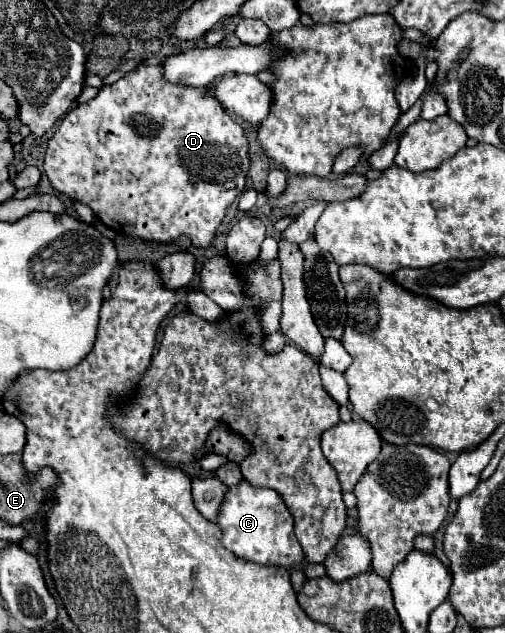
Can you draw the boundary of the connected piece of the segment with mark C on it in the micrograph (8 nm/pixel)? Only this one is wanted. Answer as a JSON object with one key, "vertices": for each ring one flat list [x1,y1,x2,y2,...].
{"vertices":[[241,479,241,483,227,487,215,525,219,529,219,541,225,545,225,549,241,559,285,569,293,569,305,561,305,553,293,531,293,517,283,497,275,489,255,487,247,479]]}

